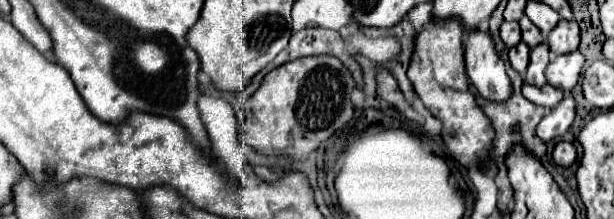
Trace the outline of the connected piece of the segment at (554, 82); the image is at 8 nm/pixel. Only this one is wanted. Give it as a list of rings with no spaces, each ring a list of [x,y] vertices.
[[[578,50],[552,58],[552,62],[546,68],[548,84],[568,94],[578,82],[582,66],[584,66],[584,56]]]

